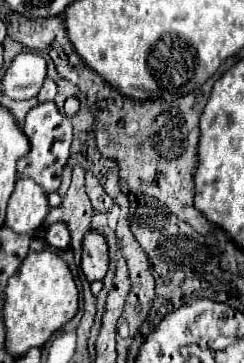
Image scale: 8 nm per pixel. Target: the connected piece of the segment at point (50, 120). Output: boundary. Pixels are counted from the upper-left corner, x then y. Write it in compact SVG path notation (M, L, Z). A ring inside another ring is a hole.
M40 103L32 107L24 121L24 133L30 141L30 153L18 161L18 175L30 177L36 181L46 195L56 193L62 181L62 171L68 161L68 149L72 141L72 125L70 119L58 113L56 103Z

